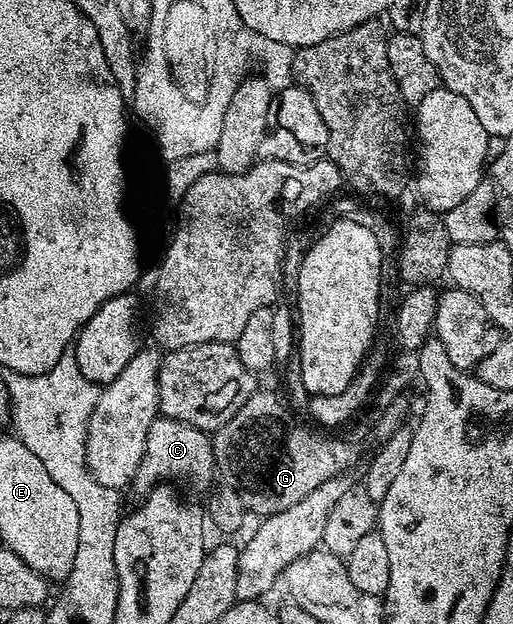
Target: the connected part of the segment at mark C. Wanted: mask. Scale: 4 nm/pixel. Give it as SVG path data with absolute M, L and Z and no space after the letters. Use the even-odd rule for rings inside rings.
M159 417L152 421L148 429L148 439L144 445L144 457L134 474L133 490L139 493L151 491L153 487L182 483L206 483L215 478L214 440L207 432L196 429L175 419Z

